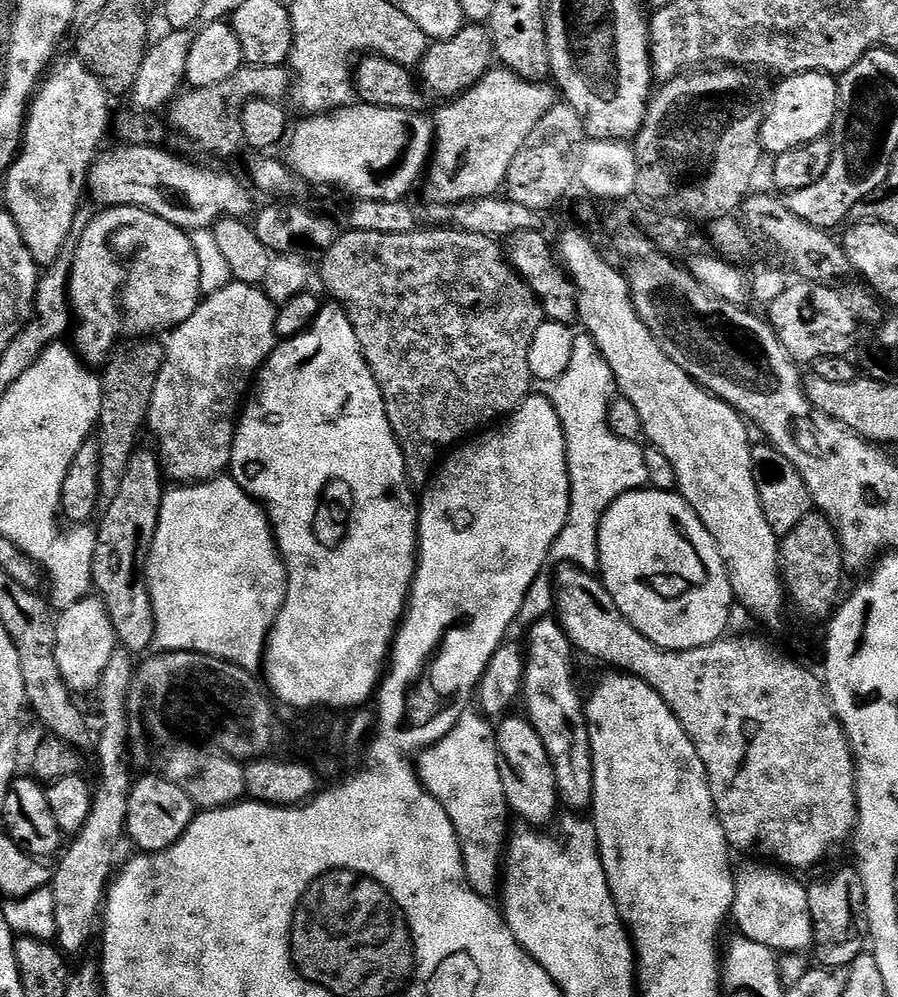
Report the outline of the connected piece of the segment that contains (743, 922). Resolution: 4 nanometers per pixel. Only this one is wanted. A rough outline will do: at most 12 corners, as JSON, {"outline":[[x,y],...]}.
{"outline":[[752,860],[732,920],[772,951],[813,947],[808,889]]}

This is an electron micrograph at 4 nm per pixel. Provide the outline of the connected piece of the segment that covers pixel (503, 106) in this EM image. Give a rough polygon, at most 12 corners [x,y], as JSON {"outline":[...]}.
{"outline":[[493,67],[434,115],[432,206],[497,195],[557,103]]}

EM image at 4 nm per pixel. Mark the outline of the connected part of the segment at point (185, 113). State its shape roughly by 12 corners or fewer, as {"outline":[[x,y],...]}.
{"outline":[[242,66],[171,101],[166,120],[212,156],[245,147],[240,111],[283,101],[290,72]]}

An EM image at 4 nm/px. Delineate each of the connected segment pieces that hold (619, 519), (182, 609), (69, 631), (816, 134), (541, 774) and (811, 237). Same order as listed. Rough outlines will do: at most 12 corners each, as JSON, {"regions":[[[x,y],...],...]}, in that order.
{"regions":[[[676,492],[618,498],[600,571],[669,652],[727,633],[728,568]],[[221,474],[165,491],[142,575],[157,649],[251,673],[288,572]],[[103,600],[55,617],[54,658],[72,694],[91,693],[118,646]],[[827,72],[775,85],[760,147],[779,154],[827,137],[840,85]],[[501,719],[496,752],[509,811],[557,819],[553,766],[529,721]],[[749,195],[743,223],[808,279],[853,275],[843,243],[779,195]]]}

